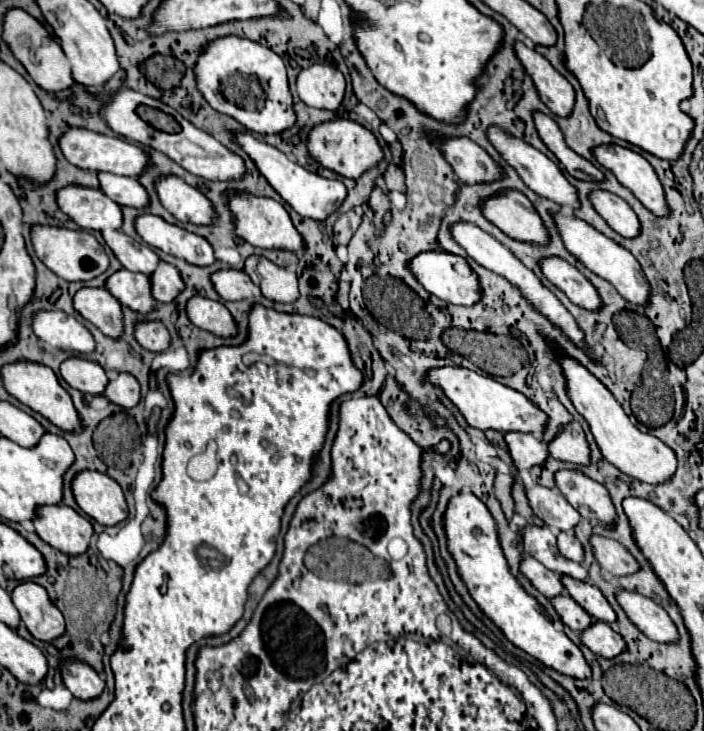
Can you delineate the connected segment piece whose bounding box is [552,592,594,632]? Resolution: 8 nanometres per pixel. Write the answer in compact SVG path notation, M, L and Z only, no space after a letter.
M566 592L566 594L560 594L560 596L556 596L556 598L552 598L552 604L554 604L556 612L560 614L562 622L564 622L568 628L576 630L576 632L584 632L584 630L586 630L588 626L592 626L592 622L594 622L594 618L592 618L582 606L578 606L578 604L572 600L572 596L568 596L568 592Z

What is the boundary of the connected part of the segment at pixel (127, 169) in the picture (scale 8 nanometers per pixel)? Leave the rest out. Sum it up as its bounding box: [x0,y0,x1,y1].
[60,128,150,178]

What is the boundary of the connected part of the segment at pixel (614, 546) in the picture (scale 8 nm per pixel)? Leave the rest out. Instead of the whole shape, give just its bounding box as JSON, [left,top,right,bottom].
[590,536,640,576]

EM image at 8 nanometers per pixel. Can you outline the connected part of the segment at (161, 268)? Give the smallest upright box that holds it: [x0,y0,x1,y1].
[152,262,186,302]

